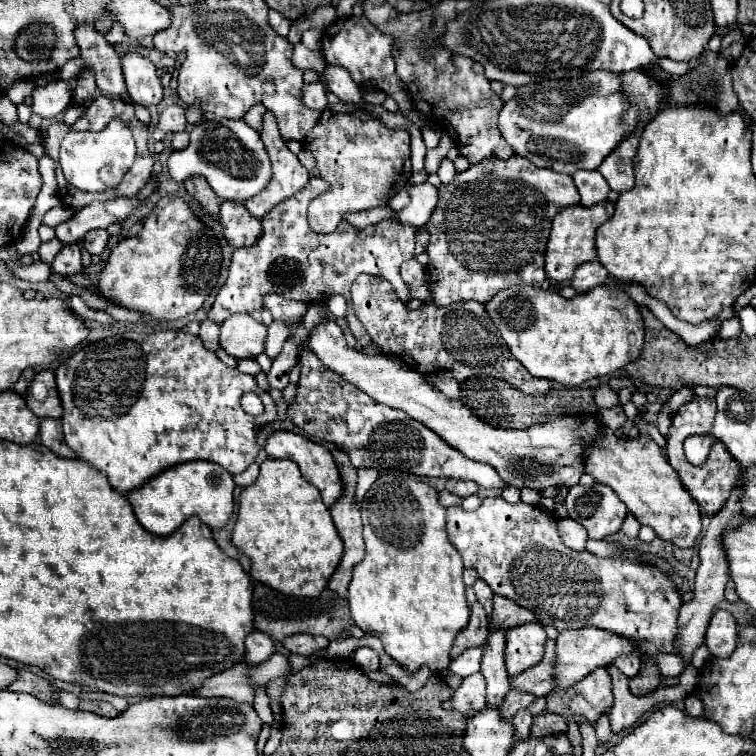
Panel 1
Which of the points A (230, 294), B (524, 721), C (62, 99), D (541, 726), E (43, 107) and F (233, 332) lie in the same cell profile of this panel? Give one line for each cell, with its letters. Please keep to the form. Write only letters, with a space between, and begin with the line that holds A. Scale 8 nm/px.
A
B
C E
D
F

